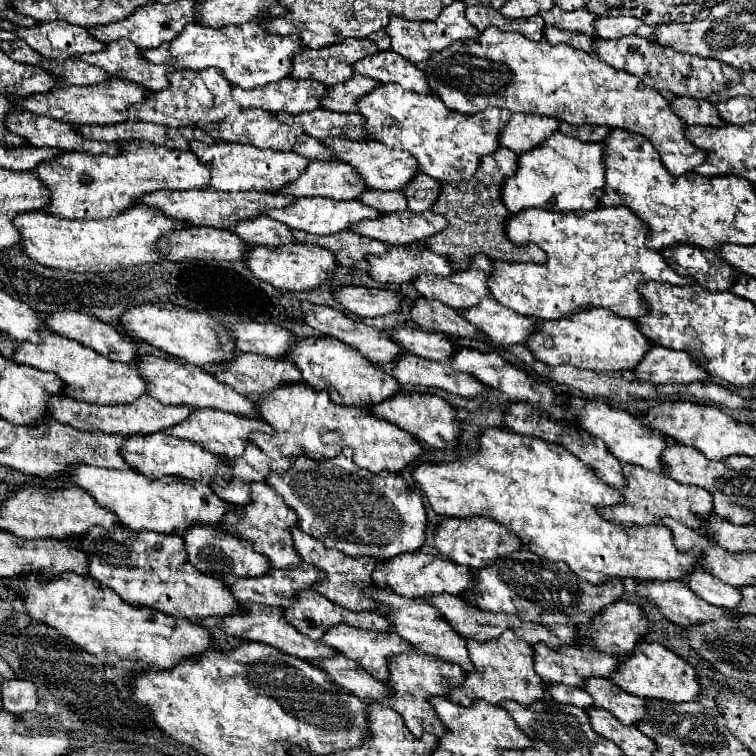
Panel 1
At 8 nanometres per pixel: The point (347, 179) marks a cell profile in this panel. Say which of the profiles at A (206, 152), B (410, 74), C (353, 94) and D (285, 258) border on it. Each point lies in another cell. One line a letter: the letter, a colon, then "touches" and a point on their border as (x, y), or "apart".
A: touches (296, 179)
B: apart
C: apart
D: apart

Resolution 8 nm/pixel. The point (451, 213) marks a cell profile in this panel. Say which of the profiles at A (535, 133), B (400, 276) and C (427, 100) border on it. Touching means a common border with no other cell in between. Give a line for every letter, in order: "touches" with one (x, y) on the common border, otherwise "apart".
A: touches (508, 148)
B: touches (441, 255)
C: touches (475, 172)

